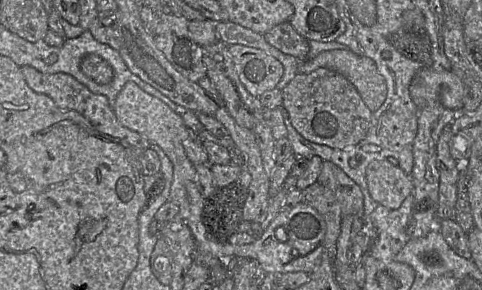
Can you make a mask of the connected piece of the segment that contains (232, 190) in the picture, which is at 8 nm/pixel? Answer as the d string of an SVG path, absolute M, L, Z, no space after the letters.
M239 178L228 185L215 188L215 190L204 199L201 211L201 221L207 232L218 243L229 243L229 238L237 232L238 226L243 221L243 210L248 197L248 188L241 185Z

